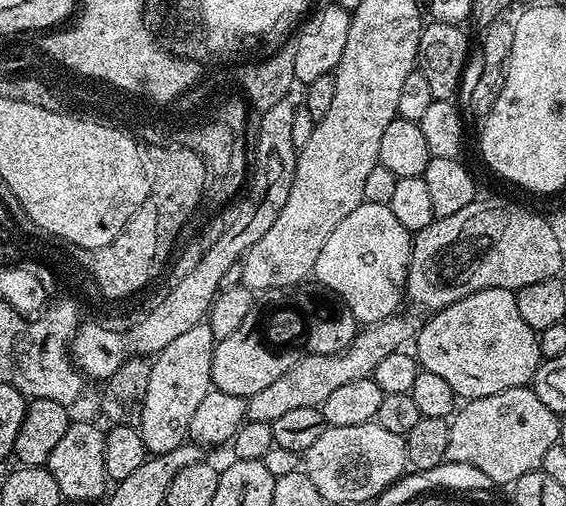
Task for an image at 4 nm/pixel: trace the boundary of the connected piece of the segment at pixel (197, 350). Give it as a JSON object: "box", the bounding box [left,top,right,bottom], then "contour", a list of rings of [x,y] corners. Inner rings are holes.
{"box":[137,321,216,455],"contour":[[[204,321],[159,352],[152,360],[149,387],[137,420],[137,430],[150,454],[160,455],[186,442],[190,418],[211,390],[212,353],[216,339]]]}

